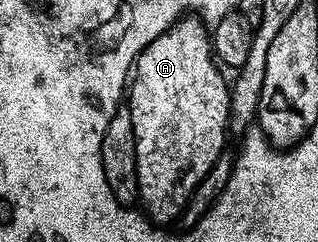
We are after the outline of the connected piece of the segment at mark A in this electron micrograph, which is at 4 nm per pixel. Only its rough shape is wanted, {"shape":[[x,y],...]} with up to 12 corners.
{"shape":[[195,17],[135,59],[138,202],[178,220],[228,146],[231,88]]}

